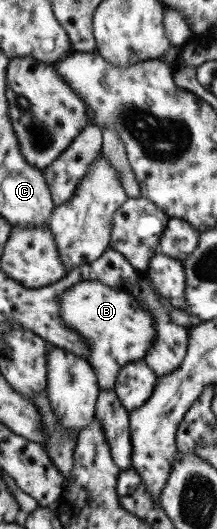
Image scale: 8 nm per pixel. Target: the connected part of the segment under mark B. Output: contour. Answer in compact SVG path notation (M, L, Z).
M80 281L58 298L58 316L66 327L90 343L88 360L94 369L97 385L114 390L118 371L130 362L144 360L156 340L156 327L137 299L126 291L116 290L100 281Z

